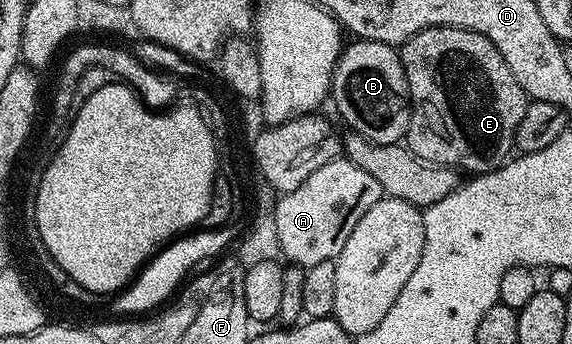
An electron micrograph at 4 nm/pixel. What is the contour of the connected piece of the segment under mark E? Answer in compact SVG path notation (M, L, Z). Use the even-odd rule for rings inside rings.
M426 28L410 37L400 51L410 91L406 147L421 160L470 172L466 174L502 167L515 147L514 135L526 113L528 97L512 78L500 50L484 34L472 30Z

